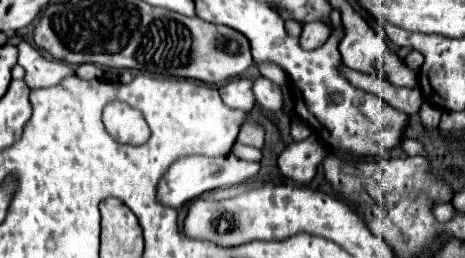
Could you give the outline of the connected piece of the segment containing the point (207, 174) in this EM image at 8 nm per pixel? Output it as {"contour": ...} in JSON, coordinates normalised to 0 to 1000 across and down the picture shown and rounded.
{"contour":[[[501,597],[484,605],[484,612],[441,612],[441,605],[406,605],[394,620],[381,620],[351,682],[351,698],[342,705],[342,783],[372,798],[372,806],[389,806],[394,791],[402,791],[406,775],[432,760],[437,744],[462,736],[462,729],[484,729],[484,721],[501,721],[501,713],[523,713],[535,690],[544,690],[557,667],[557,628],[531,628],[531,620],[514,620]]]}

